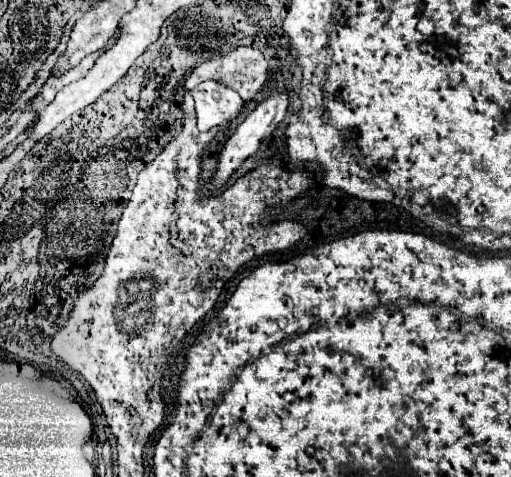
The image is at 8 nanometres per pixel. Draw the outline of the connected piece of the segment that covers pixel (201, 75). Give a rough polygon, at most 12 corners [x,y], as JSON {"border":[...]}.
{"border":[[237,46],[202,62],[185,89],[206,80],[251,100],[267,80],[260,50]]}

